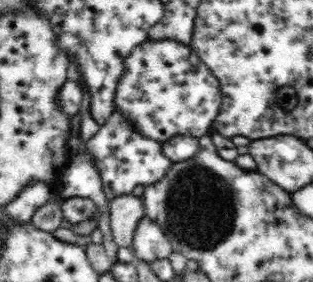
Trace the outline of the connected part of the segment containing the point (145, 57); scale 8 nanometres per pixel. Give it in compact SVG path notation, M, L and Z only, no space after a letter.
M148 39L125 58L125 69L116 89L114 106L115 110L121 110L135 132L160 143L178 134L196 138L210 131L213 134L223 97L221 84L190 46L176 40Z

